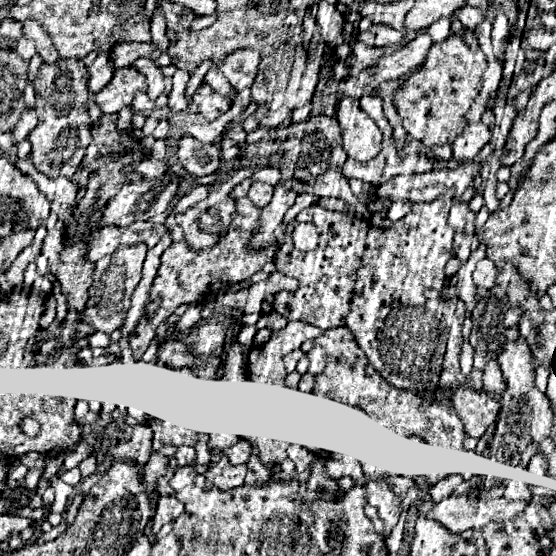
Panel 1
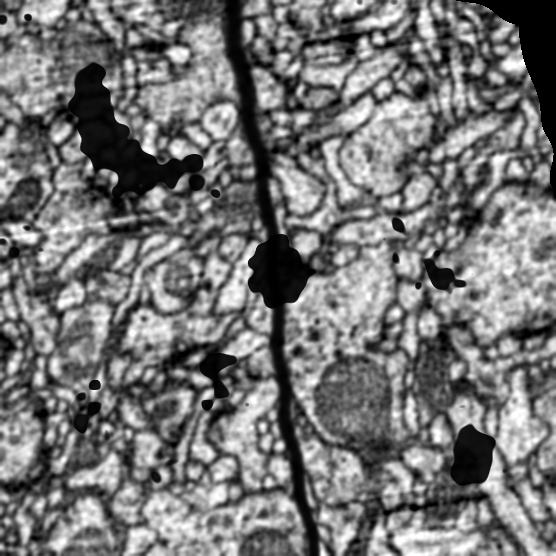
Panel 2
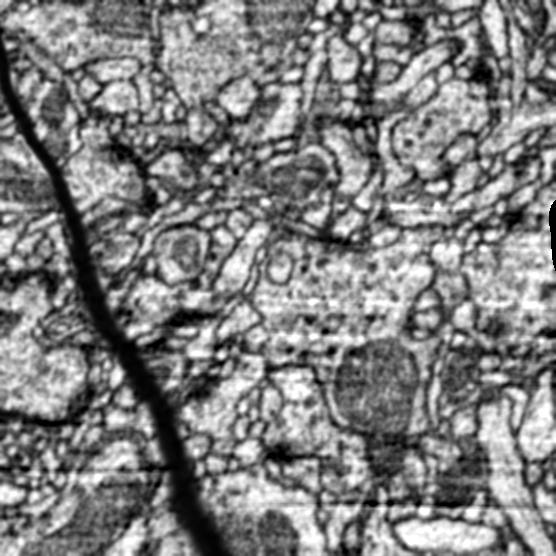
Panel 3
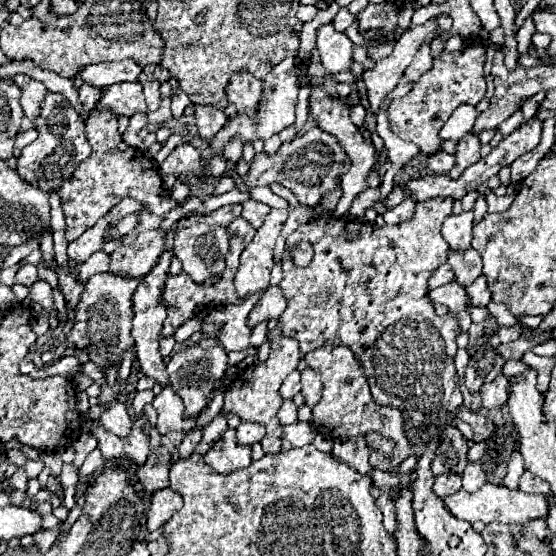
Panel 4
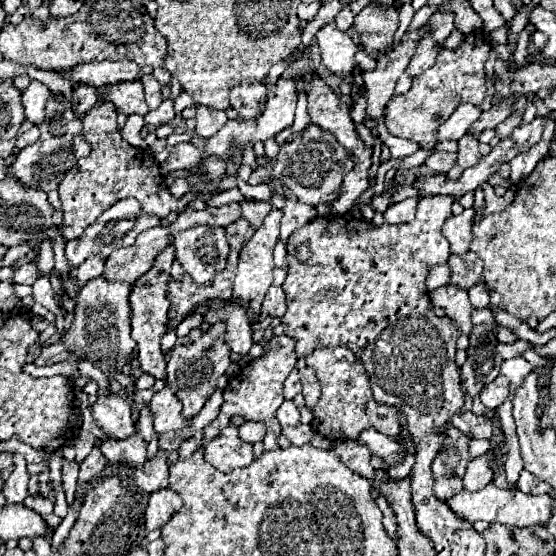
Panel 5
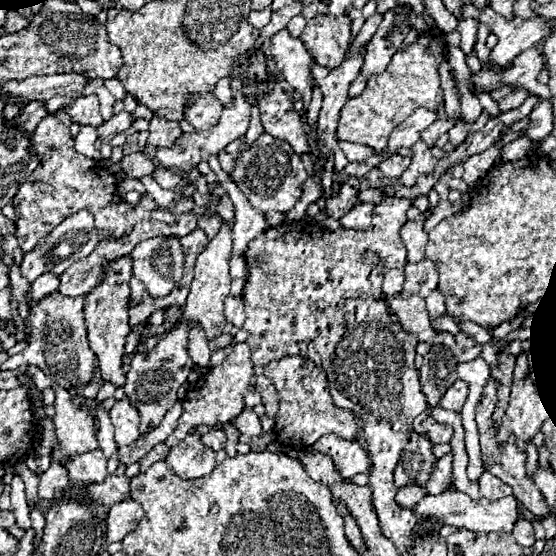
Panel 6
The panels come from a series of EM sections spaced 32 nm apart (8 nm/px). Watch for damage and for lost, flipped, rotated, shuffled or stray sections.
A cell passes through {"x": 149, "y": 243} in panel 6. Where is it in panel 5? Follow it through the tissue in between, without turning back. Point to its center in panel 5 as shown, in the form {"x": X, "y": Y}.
{"x": 202, "y": 251}

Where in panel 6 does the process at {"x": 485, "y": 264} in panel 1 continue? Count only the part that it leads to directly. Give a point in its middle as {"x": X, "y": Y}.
{"x": 436, "y": 304}

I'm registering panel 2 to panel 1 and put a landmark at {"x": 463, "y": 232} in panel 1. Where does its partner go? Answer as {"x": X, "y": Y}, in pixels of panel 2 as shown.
{"x": 410, "y": 277}

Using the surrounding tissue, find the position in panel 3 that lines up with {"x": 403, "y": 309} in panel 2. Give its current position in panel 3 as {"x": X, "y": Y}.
{"x": 441, "y": 296}

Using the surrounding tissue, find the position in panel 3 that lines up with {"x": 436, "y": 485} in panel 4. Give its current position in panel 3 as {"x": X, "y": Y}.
{"x": 390, "y": 512}

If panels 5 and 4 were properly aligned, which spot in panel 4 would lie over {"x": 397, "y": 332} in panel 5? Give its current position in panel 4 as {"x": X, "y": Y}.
{"x": 397, "y": 332}

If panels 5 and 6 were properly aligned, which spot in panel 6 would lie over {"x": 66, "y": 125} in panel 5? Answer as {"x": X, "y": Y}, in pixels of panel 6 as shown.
{"x": 20, "y": 139}

